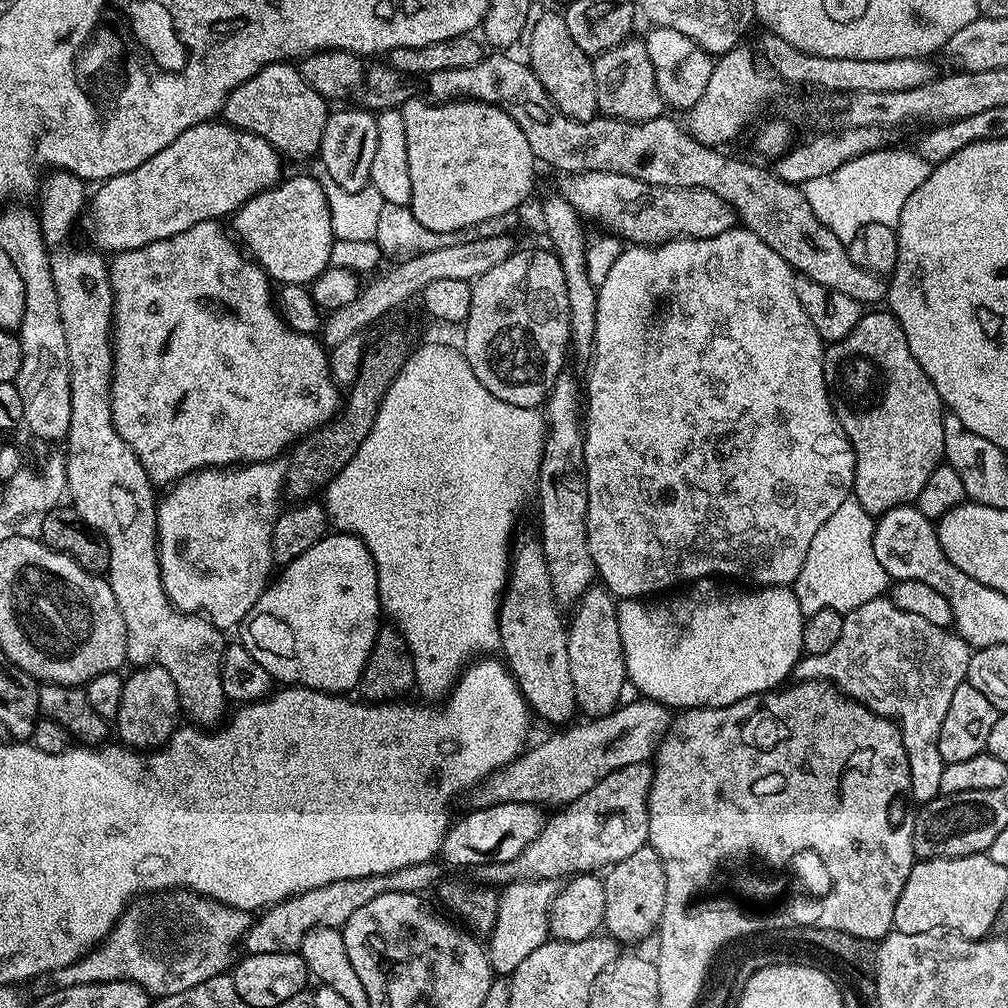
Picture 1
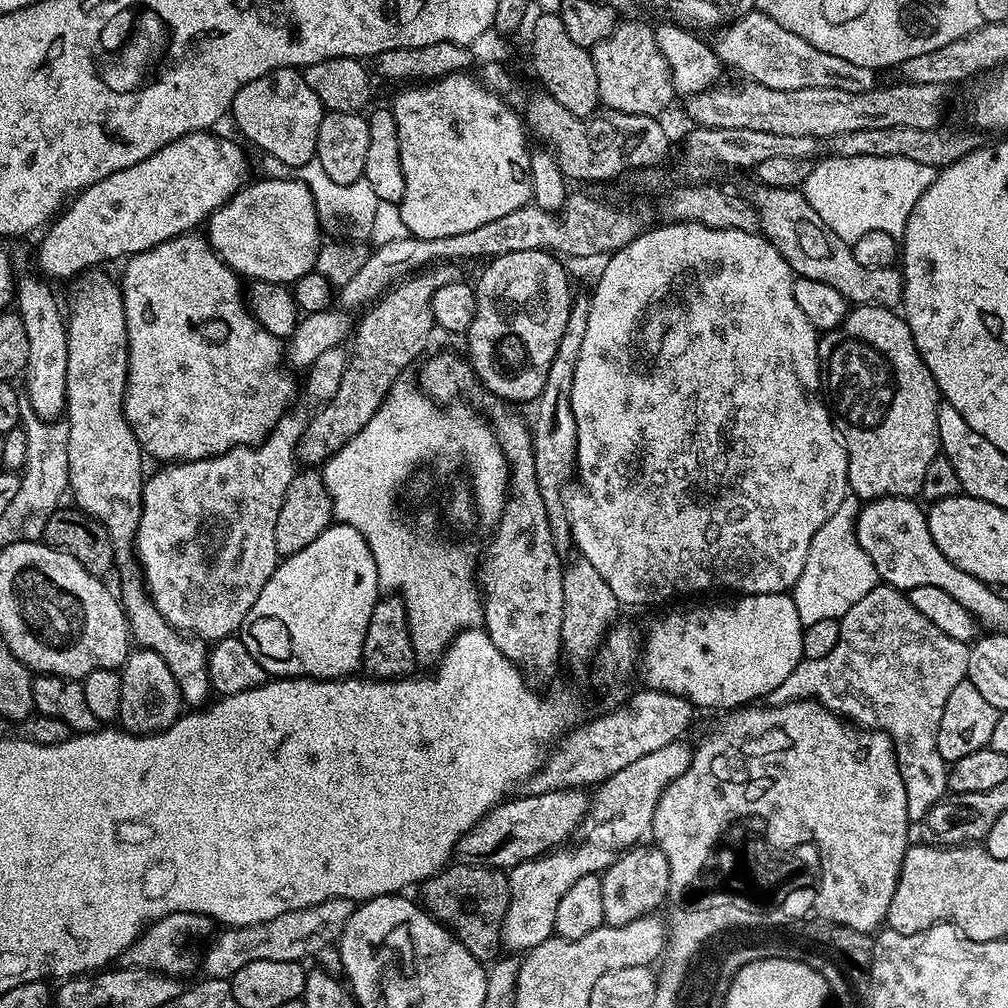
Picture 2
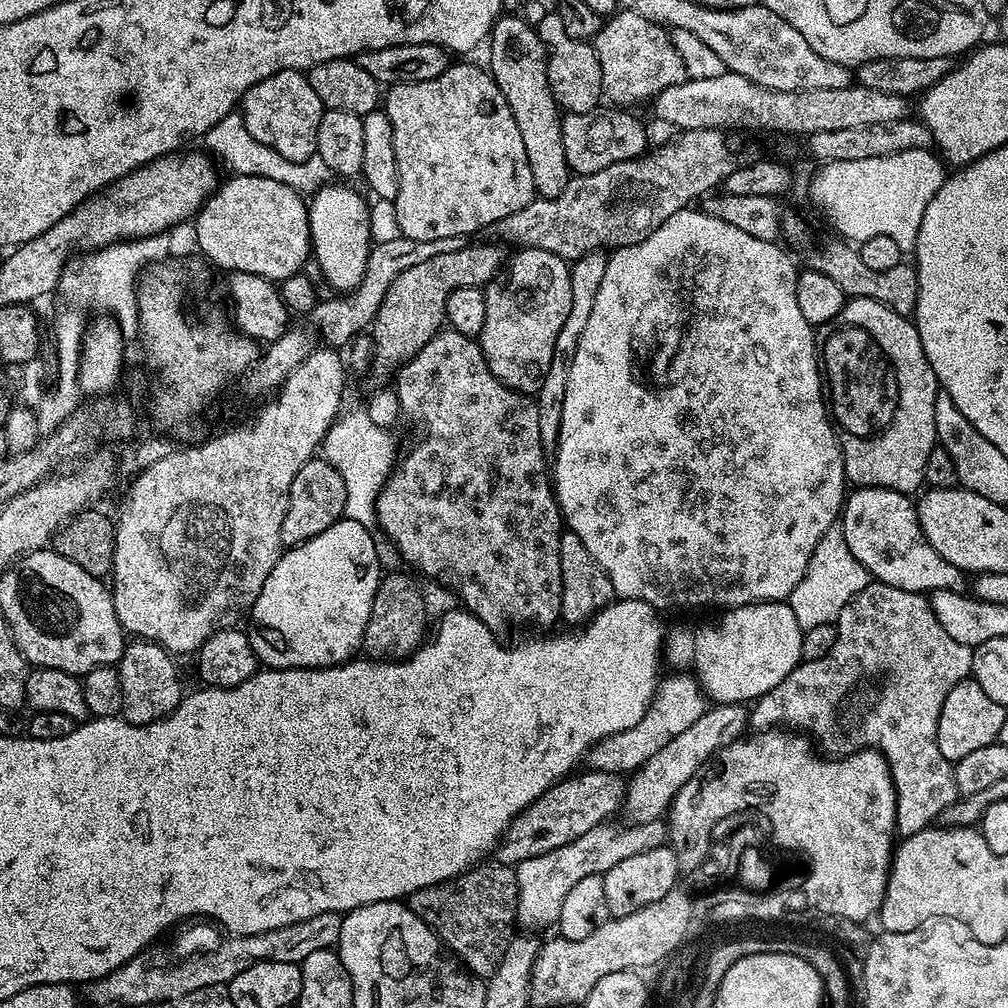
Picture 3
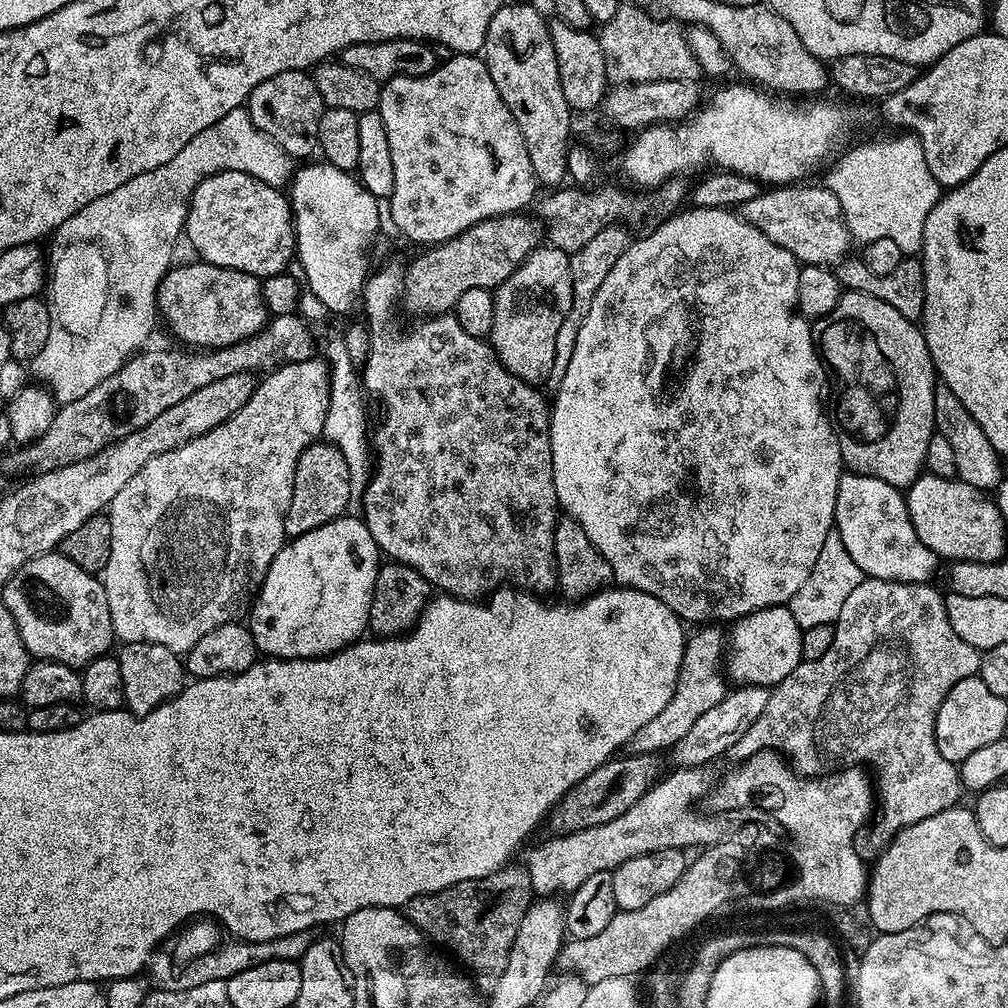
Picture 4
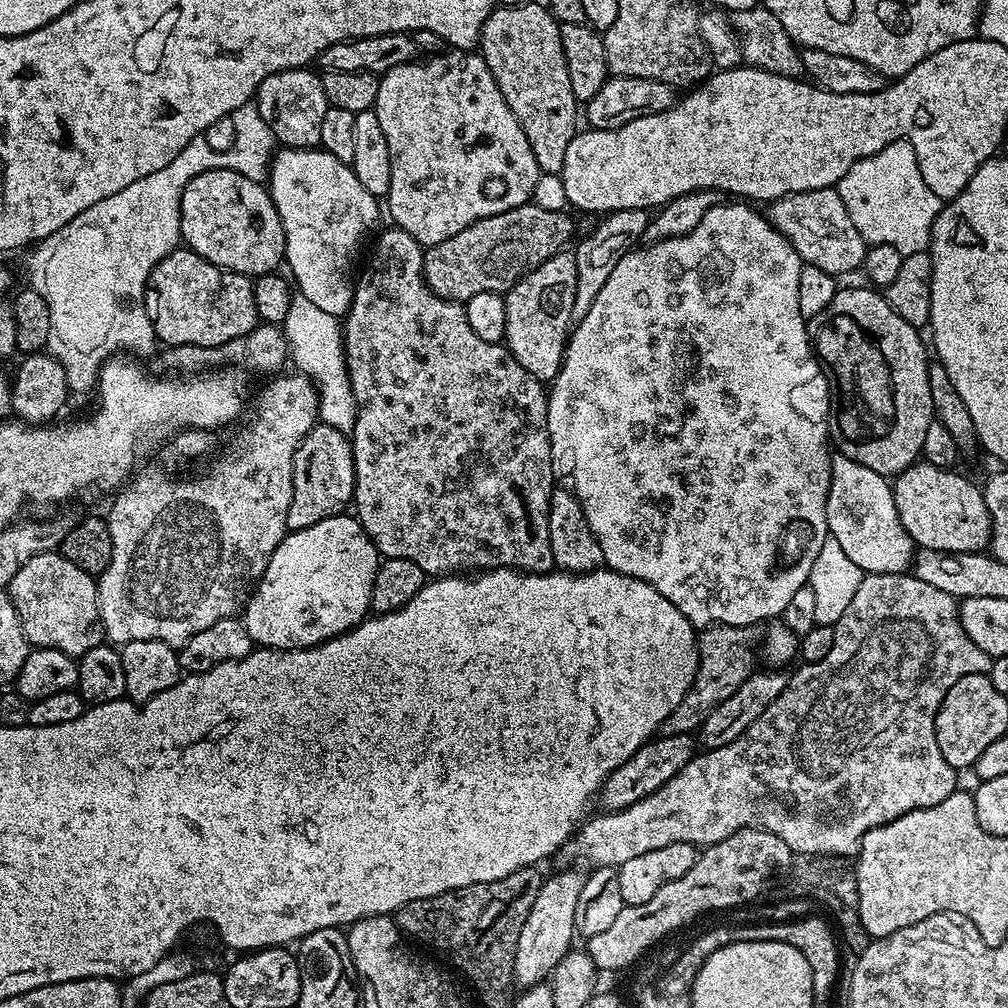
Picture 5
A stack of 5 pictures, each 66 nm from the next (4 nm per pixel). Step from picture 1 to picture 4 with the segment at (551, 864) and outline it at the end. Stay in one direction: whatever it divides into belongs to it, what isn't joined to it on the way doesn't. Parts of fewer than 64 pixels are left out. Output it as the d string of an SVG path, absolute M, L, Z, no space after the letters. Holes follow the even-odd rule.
M753 684L733 687L724 695L722 702L718 702L718 706L706 710L706 714L702 714L702 718L698 718L698 722L694 722L694 726L690 726L685 736L670 749L673 765L681 768L708 766L711 765L711 760L716 759L723 752L724 755L731 753L732 747L740 741L742 734L746 734L746 730L754 726L758 714L766 710L768 694L769 689Z

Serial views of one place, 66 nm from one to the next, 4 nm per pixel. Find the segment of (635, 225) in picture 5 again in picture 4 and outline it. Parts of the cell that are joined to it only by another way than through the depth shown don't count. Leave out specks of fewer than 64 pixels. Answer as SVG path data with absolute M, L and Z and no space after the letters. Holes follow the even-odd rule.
M623 223L606 226L582 250L571 253L570 256L570 282L572 283L572 301L570 310L558 330L558 338L554 342L554 366L550 370L547 383L558 386L566 374L566 366L570 366L570 354L574 354L574 342L578 338L578 330L582 330L582 322L586 314L590 314L590 302L594 302L594 294L601 288L603 280L610 275L610 270L618 258L627 250L630 243L629 229Z

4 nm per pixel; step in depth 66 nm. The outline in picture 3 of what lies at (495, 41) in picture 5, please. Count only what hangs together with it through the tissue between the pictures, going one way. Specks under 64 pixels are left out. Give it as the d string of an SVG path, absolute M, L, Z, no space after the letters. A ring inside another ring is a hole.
M520 14L501 15L492 27L487 48L487 67L510 106L510 114L514 114L514 122L518 122L518 130L522 130L522 142L526 146L526 158L530 158L536 191L541 197L557 196L566 190L570 169L566 162L566 146L562 146L562 109L548 81L548 49L535 27Z

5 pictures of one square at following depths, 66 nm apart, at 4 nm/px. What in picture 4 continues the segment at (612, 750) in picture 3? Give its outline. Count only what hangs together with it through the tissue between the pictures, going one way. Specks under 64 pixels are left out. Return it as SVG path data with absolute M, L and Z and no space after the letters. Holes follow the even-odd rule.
M700 626L696 633L687 637L684 646L684 657L682 666L678 674L678 682L670 702L662 710L658 710L656 718L650 718L638 734L634 734L630 745L632 752L654 752L663 753L670 750L685 736L690 726L706 714L706 710L711 710L713 706L718 706L722 698L726 695L726 676L722 671L722 661L726 656L726 636L719 632L716 626Z

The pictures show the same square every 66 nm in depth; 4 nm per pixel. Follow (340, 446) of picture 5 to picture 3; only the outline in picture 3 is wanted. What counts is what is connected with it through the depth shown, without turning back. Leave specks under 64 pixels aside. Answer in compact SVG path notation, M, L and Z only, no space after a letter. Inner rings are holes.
M326 459L308 460L306 466L294 474L294 482L290 482L286 518L282 518L281 545L295 546L311 536L322 534L322 530L330 530L330 526L344 516L345 506L346 482L342 482L342 474L338 474L338 470L334 470L332 463Z

